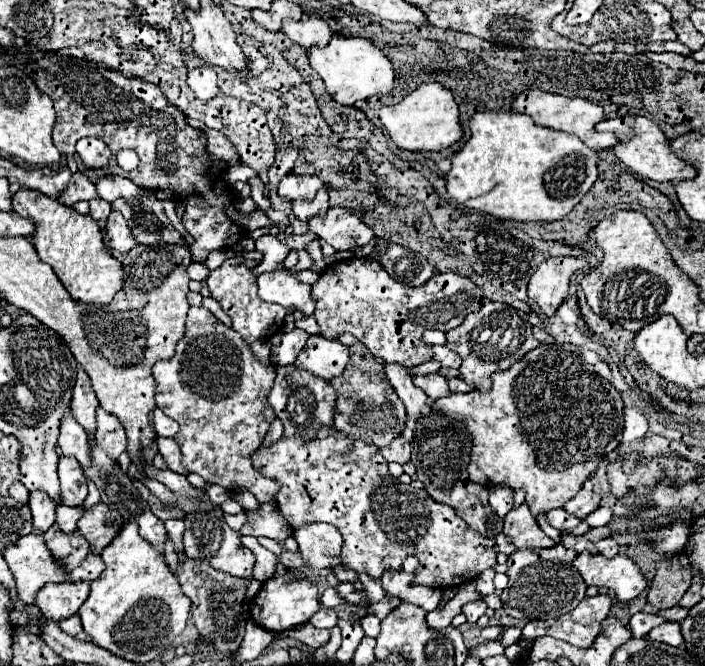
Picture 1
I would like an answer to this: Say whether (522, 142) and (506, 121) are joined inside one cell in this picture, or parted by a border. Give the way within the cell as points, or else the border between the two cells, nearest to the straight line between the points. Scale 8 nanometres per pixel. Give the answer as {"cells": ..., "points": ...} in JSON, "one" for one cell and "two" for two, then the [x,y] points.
{"cells":"one","points":[[520,127]]}

